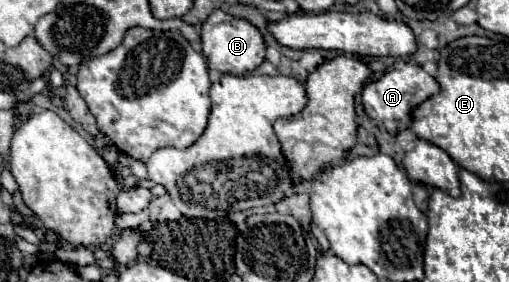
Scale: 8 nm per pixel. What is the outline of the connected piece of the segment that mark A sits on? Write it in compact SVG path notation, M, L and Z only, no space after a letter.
M406 62L402 68L394 68L390 72L386 72L382 78L370 82L364 86L362 94L360 94L360 100L362 100L362 106L368 114L370 120L374 120L378 124L378 128L390 132L390 134L396 134L400 130L406 130L410 120L408 120L408 114L414 106L418 106L420 102L424 102L426 98L434 96L438 92L438 84L436 80L426 74L420 64L416 62Z

